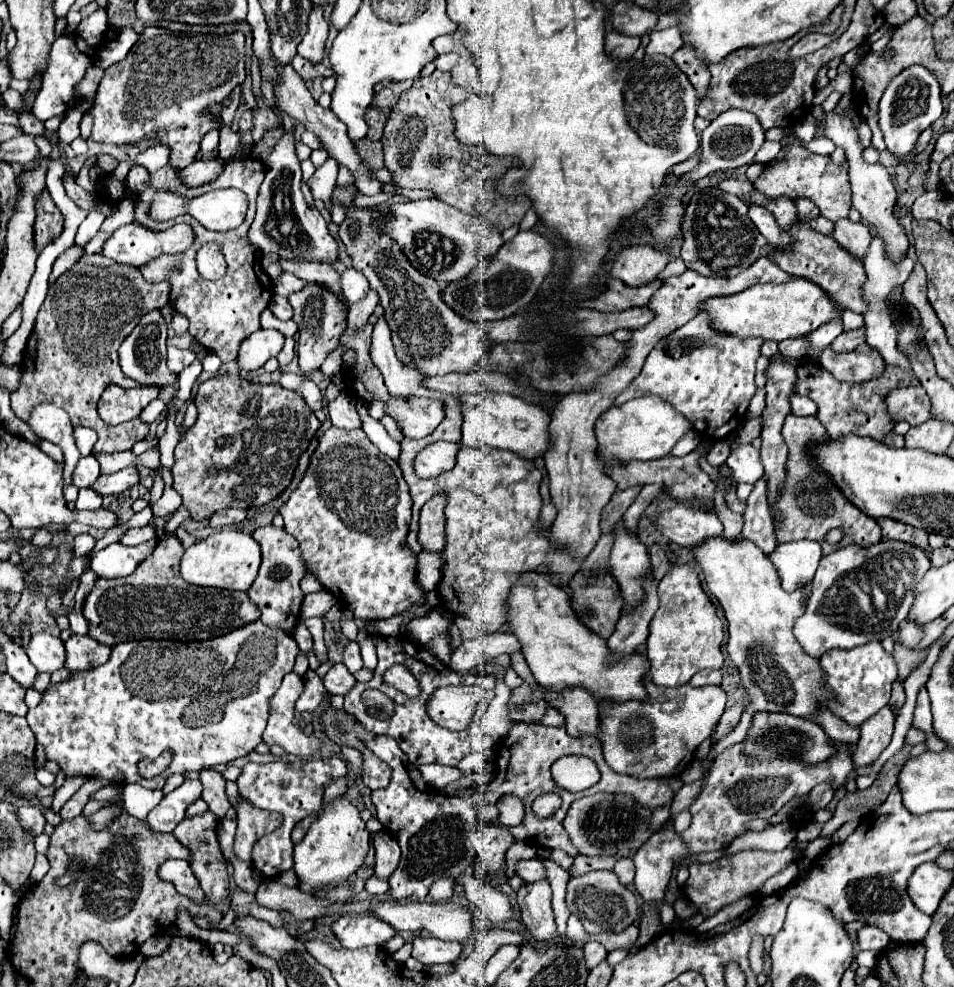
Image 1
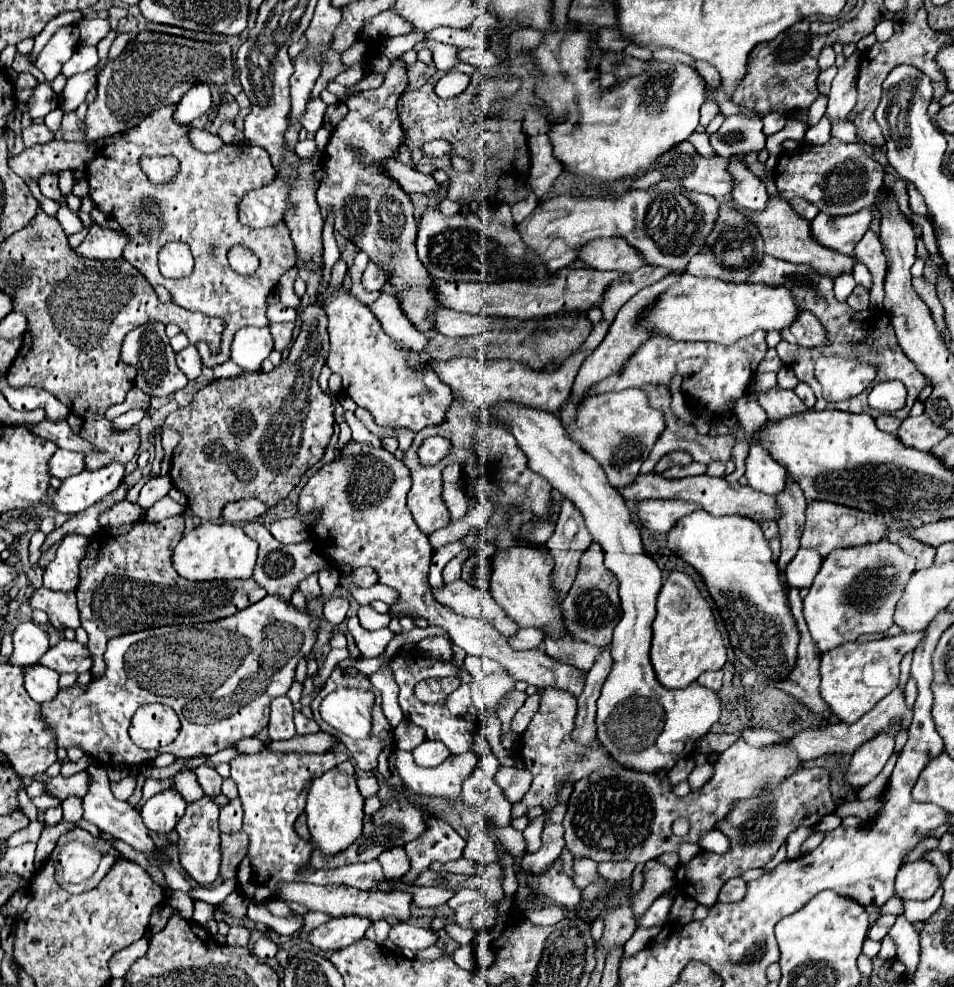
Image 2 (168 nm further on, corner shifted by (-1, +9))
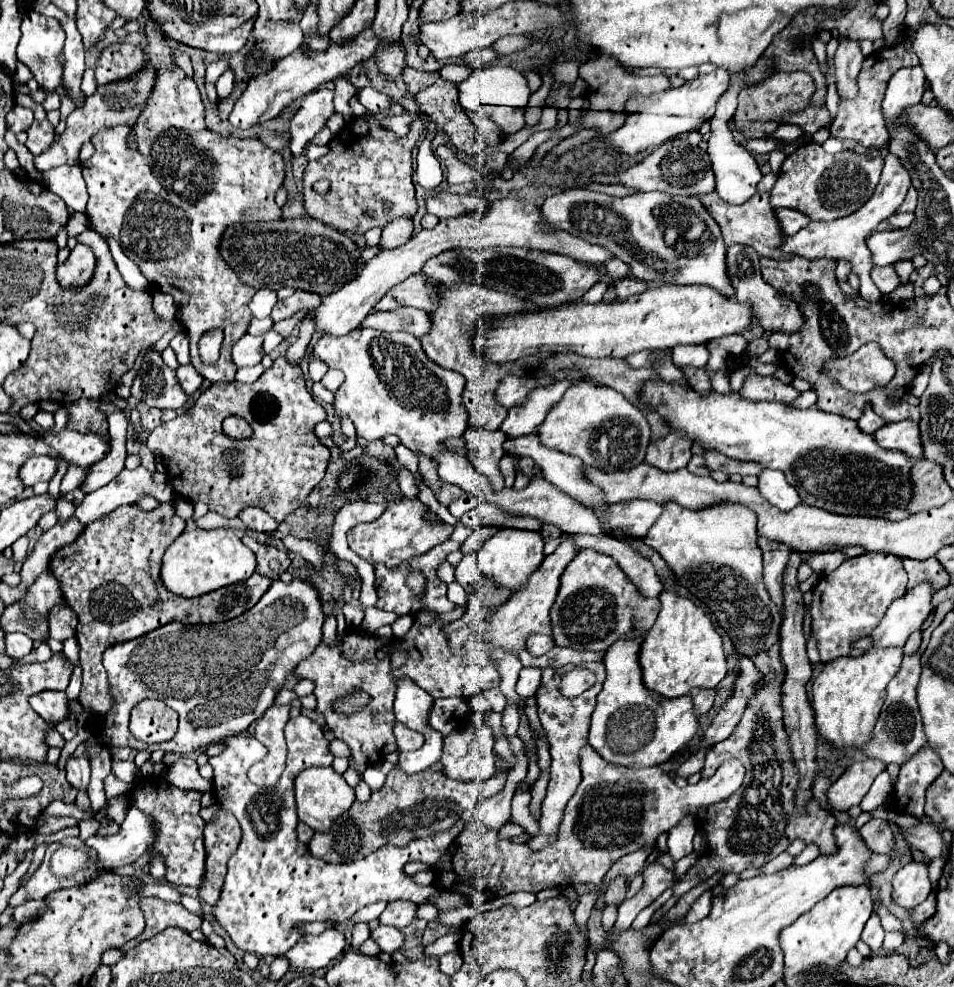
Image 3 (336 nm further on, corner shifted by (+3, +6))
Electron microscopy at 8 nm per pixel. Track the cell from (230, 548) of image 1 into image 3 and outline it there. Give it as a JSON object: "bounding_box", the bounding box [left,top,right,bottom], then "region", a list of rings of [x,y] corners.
{"bounding_box":[161,529,255,597],"region":[[[191,529],[183,531],[165,551],[161,579],[165,587],[183,597],[197,597],[229,583],[239,583],[255,571],[255,557],[231,529]]]}

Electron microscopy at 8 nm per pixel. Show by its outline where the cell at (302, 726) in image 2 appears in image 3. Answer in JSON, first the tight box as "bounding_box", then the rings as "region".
{"bounding_box":[209,715,464,955],"region":[[[297,715],[295,719],[290,719],[285,727],[285,737],[287,741],[287,767],[285,773],[281,775],[281,781],[273,787],[273,789],[261,789],[257,785],[253,785],[247,777],[249,768],[266,756],[267,749],[265,745],[261,745],[256,738],[249,735],[237,735],[237,737],[229,737],[225,739],[227,749],[217,755],[211,757],[209,763],[215,769],[215,779],[213,779],[213,793],[219,801],[219,805],[233,813],[243,829],[243,839],[239,843],[239,849],[235,851],[235,855],[229,859],[227,867],[227,877],[223,883],[223,891],[221,897],[215,905],[215,917],[217,921],[225,927],[225,931],[229,933],[229,937],[233,939],[233,943],[239,949],[245,949],[249,953],[257,953],[257,955],[281,955],[287,953],[297,941],[299,941],[299,933],[295,931],[295,923],[301,921],[325,921],[331,919],[335,923],[347,921],[353,913],[357,913],[359,909],[363,909],[369,903],[375,901],[397,901],[397,899],[409,899],[409,901],[417,901],[417,903],[431,903],[439,909],[450,910],[453,907],[459,907],[464,904],[463,897],[458,894],[445,891],[437,891],[435,886],[415,885],[412,877],[407,877],[403,873],[403,865],[409,861],[421,861],[427,867],[431,867],[433,861],[437,861],[437,857],[441,857],[441,853],[445,853],[445,849],[449,849],[449,845],[453,843],[453,837],[457,837],[457,833],[463,829],[463,823],[457,821],[457,825],[445,833],[437,833],[433,837],[423,837],[423,839],[415,839],[411,841],[407,847],[393,847],[393,845],[383,845],[379,851],[371,853],[369,857],[365,857],[363,861],[355,861],[355,863],[343,863],[343,865],[333,865],[333,863],[325,863],[321,859],[315,859],[309,851],[307,845],[301,843],[297,839],[295,827],[299,823],[297,819],[297,805],[295,805],[295,793],[293,793],[293,779],[297,777],[297,773],[301,773],[301,769],[309,769],[309,767],[329,767],[333,763],[333,753],[327,749],[327,737],[323,735],[321,725],[317,725],[313,719],[305,717],[305,715]]]}

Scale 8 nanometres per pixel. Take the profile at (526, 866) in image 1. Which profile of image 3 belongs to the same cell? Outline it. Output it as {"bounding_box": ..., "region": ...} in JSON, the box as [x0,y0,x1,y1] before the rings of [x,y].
{"bounding_box":[475,791,511,831],"region":[[[503,791],[493,797],[483,799],[475,809],[475,821],[479,819],[485,827],[501,831],[501,827],[511,819],[511,803],[507,803]]]}

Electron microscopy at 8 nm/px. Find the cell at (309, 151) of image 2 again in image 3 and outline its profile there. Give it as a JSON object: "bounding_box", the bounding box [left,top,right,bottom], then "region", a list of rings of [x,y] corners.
{"bounding_box":[305,143,329,161],"region":[[[309,143],[306,147],[305,156],[309,161],[317,160],[326,155],[329,150],[328,145],[315,145],[313,143]]]}

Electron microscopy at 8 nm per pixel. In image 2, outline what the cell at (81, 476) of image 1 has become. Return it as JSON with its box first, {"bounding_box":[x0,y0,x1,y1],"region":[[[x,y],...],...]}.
{"bounding_box":[49,450,83,480],"region":[[[57,450],[57,454],[51,456],[49,460],[49,474],[63,480],[67,476],[83,472],[83,454],[77,452],[67,452],[67,450]]]}

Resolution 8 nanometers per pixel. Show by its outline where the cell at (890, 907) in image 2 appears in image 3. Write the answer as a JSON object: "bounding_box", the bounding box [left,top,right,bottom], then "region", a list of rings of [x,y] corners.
{"bounding_box":[912,891,936,928],"region":[[[932,891],[927,899],[912,909],[912,921],[919,928],[920,925],[929,919],[936,911],[936,892]]]}

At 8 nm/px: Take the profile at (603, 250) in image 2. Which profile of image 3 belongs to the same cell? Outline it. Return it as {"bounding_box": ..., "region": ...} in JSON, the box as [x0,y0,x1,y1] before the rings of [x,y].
{"bounding_box":[313,199,613,335],"region":[[[497,199],[487,205],[487,211],[483,215],[461,215],[461,217],[451,217],[445,221],[439,221],[433,229],[423,229],[415,237],[411,237],[409,243],[383,251],[377,257],[373,257],[361,271],[357,279],[341,287],[339,291],[327,295],[323,303],[313,311],[317,327],[323,333],[331,335],[345,335],[361,321],[367,317],[369,311],[373,311],[375,301],[379,301],[385,295],[385,289],[391,289],[397,285],[397,281],[405,281],[405,277],[411,277],[419,273],[425,265],[427,259],[433,255],[447,251],[447,249],[483,249],[483,247],[501,247],[501,245],[511,245],[511,247],[529,247],[529,249],[539,249],[539,251],[551,251],[557,255],[571,257],[579,263],[587,265],[603,265],[613,257],[609,251],[601,249],[601,245],[591,245],[587,241],[581,241],[579,237],[573,237],[569,233],[553,231],[553,229],[539,229],[539,207],[527,201],[517,201],[517,199]]]}

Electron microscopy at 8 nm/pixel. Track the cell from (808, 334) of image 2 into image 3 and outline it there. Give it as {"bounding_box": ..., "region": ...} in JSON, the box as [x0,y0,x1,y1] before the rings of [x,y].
{"bounding_box":[727,245,803,335],"region":[[[727,245],[727,273],[735,289],[735,297],[737,301],[749,301],[753,305],[753,315],[757,317],[759,325],[765,331],[771,331],[771,333],[781,331],[781,333],[793,335],[803,327],[803,315],[793,301],[779,295],[771,285],[763,281],[759,271],[759,259],[761,259],[759,253],[747,245]]]}

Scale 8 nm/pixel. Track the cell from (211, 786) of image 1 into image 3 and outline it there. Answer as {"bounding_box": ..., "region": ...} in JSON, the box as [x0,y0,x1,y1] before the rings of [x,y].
{"bounding_box":[167,757,213,793],"region":[[[181,757],[181,759],[177,759],[177,761],[169,767],[167,781],[173,783],[175,787],[179,787],[179,789],[195,789],[195,791],[201,791],[201,793],[213,791],[211,781],[205,781],[205,779],[199,775],[197,763],[195,763],[191,757]]]}

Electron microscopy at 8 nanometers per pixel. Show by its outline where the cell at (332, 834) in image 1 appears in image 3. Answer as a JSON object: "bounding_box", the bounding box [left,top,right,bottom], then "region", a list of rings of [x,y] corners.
{"bounding_box":[295,767,355,833],"region":[[[311,767],[301,771],[295,779],[295,797],[299,821],[309,825],[313,831],[327,833],[329,829],[333,829],[333,821],[337,821],[337,817],[347,813],[349,805],[353,805],[355,791],[339,773],[333,771],[333,767]]]}

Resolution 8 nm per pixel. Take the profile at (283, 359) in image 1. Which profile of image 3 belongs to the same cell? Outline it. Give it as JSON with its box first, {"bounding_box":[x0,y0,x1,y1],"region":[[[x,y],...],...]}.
{"bounding_box":[273,315,301,339],"region":[[[293,315],[291,319],[285,319],[285,321],[279,321],[273,325],[273,329],[283,337],[283,339],[289,339],[293,335],[293,329],[297,327],[297,323],[301,321],[301,315]]]}

